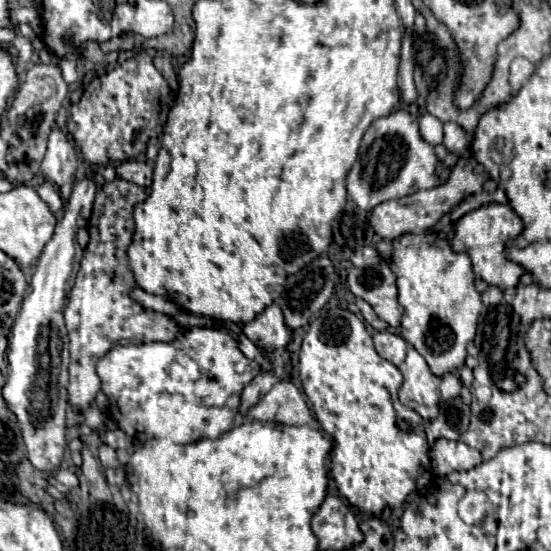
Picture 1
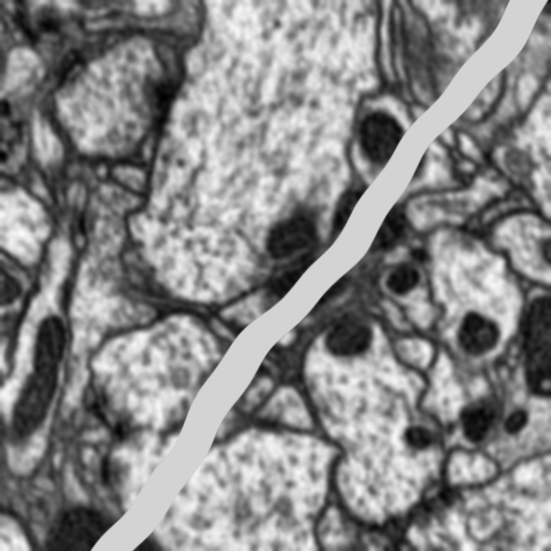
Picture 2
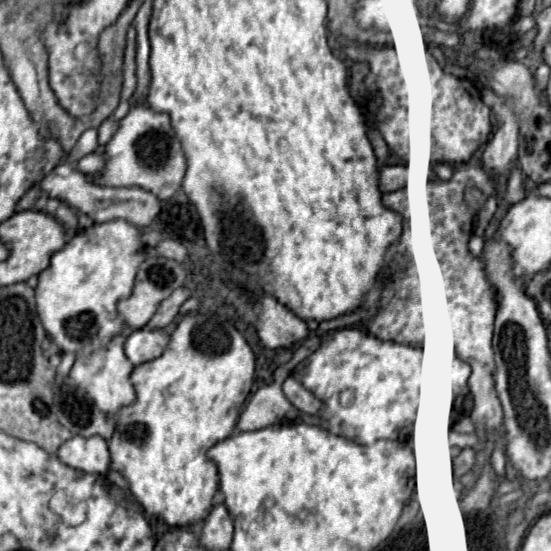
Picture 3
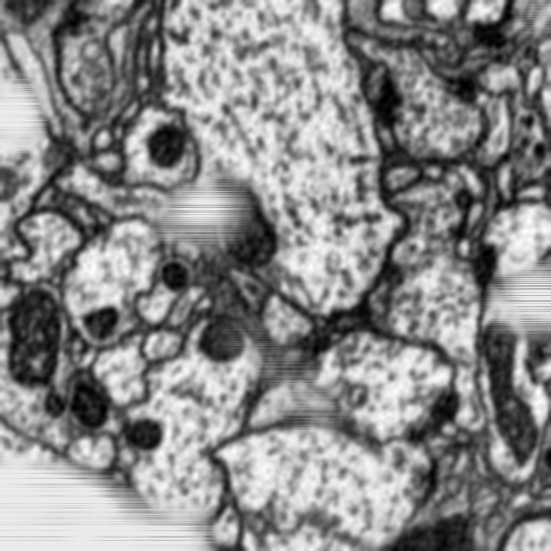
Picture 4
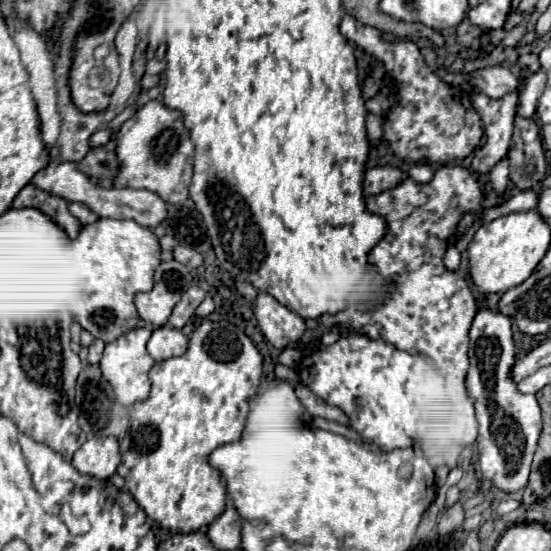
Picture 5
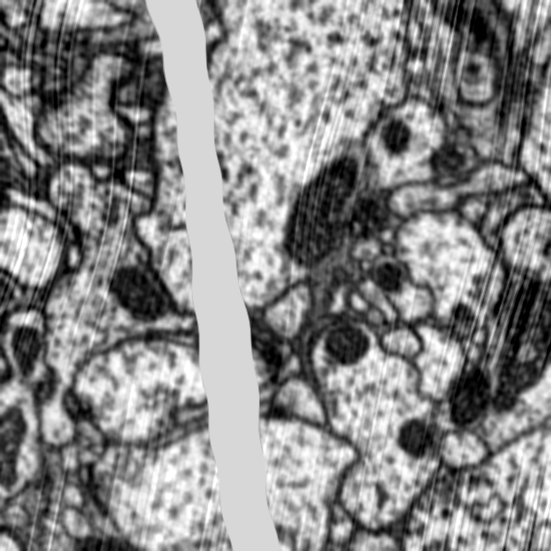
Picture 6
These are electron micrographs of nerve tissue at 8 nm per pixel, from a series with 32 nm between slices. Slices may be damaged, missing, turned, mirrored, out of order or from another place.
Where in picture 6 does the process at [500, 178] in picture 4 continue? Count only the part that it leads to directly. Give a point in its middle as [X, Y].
[29, 167]

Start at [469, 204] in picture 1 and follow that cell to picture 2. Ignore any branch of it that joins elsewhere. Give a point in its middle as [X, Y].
[518, 202]

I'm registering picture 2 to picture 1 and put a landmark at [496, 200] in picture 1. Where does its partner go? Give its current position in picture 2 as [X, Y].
[522, 207]

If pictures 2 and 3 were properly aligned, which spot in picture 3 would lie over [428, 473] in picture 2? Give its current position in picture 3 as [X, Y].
[126, 465]

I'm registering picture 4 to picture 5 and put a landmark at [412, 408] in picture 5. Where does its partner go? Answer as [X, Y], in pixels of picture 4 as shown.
[414, 399]

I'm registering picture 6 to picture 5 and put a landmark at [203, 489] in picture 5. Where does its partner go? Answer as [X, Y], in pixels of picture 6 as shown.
[360, 484]

